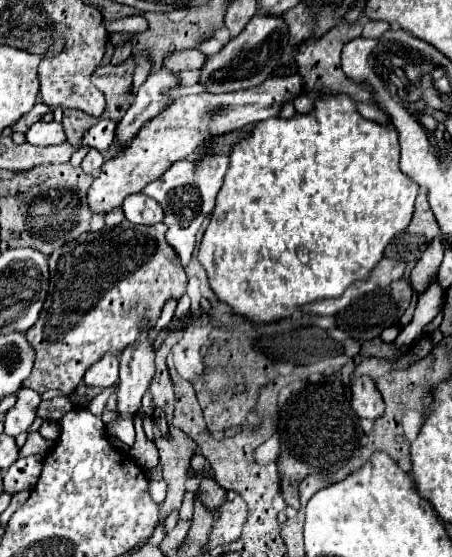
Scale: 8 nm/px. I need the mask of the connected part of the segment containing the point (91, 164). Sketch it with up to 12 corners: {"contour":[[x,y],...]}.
{"contour":[[90,150],[82,160],[86,174],[96,174],[104,164],[98,150]]}

